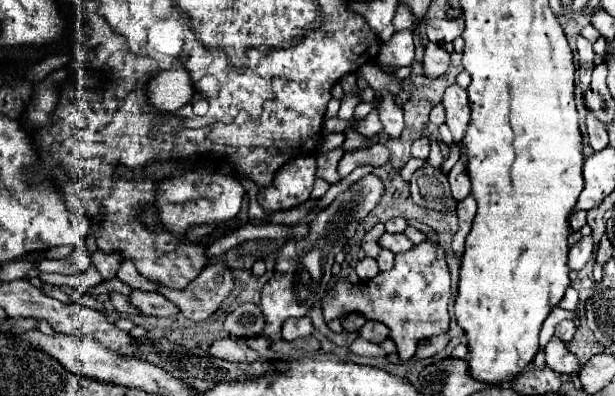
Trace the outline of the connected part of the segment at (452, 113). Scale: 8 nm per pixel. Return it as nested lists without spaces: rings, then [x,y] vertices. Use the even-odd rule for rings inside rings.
[[[450,85],[444,93],[444,107],[446,107],[446,125],[452,131],[452,137],[456,143],[464,139],[466,127],[470,125],[470,105],[468,105],[468,93],[466,89],[458,85]]]

